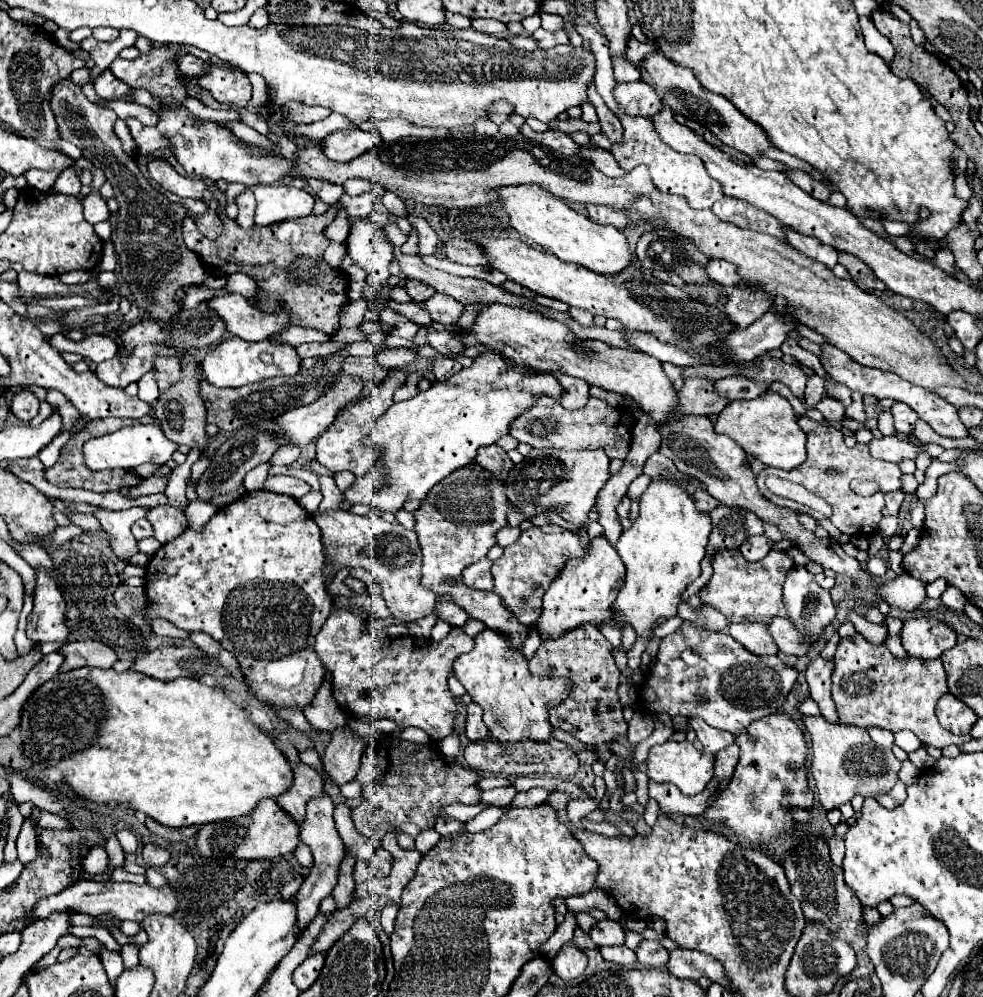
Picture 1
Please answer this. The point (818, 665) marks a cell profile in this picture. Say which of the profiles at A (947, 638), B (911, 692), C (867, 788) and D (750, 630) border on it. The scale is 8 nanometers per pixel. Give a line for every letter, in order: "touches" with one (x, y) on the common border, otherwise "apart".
A: apart
B: touches (831, 691)
C: touches (829, 719)
D: apart

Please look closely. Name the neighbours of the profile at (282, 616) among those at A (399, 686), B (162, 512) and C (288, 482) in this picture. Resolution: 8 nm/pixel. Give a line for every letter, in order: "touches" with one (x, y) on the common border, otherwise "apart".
A: touches (315, 641)
B: touches (176, 536)
C: touches (281, 492)

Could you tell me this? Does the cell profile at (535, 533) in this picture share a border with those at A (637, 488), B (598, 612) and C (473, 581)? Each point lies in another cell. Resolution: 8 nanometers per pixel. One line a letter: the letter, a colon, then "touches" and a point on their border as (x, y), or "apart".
A: apart
B: touches (554, 580)
C: touches (491, 575)

